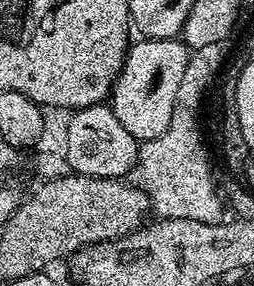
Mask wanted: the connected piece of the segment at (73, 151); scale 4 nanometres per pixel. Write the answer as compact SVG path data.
M104 103L91 105L85 109L77 109L71 114L68 121L68 158L69 170L73 173L81 173L87 177L101 177L110 179L111 177L127 178L128 172L137 168L136 156L140 153L140 145L118 123L118 115Z

